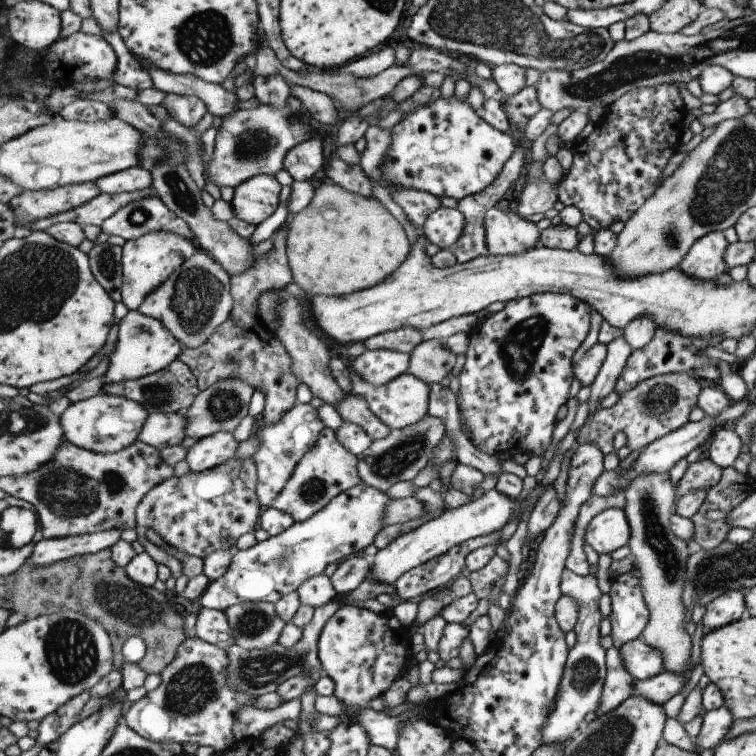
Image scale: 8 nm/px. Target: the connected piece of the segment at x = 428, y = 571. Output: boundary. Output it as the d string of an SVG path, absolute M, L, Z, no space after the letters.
M502 530L495 531L480 537L475 537L457 546L451 547L445 554L432 558L426 563L416 566L413 570L406 572L399 580L393 585L396 588L397 601L415 601L417 598L429 594L431 590L437 588L443 589L443 586L451 586L452 582L461 576L461 570L466 566L466 558L474 550L479 547L486 547L497 545L502 540Z

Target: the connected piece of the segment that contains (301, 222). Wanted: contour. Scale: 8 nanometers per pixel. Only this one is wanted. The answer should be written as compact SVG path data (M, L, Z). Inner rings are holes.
M333 182L316 190L311 204L293 217L288 230L288 258L294 282L311 296L340 297L370 289L397 272L410 257L411 249L406 228L379 199L364 197Z

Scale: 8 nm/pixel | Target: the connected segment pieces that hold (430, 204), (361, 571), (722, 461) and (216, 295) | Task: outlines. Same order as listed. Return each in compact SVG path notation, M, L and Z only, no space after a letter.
M405 189L397 190L395 193L391 192L394 199L403 207L407 213L409 220L421 228L425 221L436 210L442 207L442 198L436 197L430 192L420 191L419 189Z
M367 556L349 557L338 565L332 574L332 581L338 594L352 593L366 581L372 570L372 558Z
M720 426L714 430L712 436L707 446L708 459L720 469L732 466L738 454L742 452L741 439L733 431Z
M199 250L186 260L177 272L171 275L157 290L143 301L140 311L147 316L160 320L182 342L183 348L196 349L205 344L224 322L229 320L235 301L232 294L233 278L222 263L217 262L207 251Z

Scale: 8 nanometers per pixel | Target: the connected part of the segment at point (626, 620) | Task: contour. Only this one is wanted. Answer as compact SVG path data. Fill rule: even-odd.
M625 572L610 578L611 639L613 646L622 648L625 643L637 640L648 621L648 608L642 597L639 578Z

